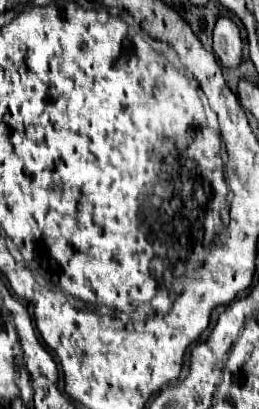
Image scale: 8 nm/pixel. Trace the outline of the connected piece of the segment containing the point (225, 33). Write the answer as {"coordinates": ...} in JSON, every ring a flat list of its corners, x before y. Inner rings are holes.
{"coordinates":[[221,16,213,30,213,50,223,66,237,68,241,64,241,34,237,22]]}

